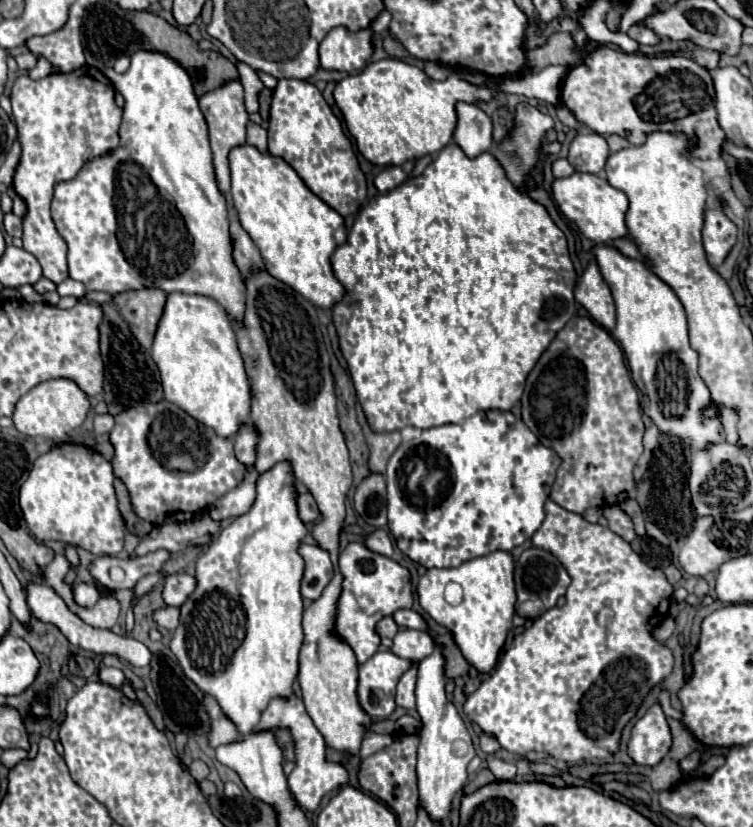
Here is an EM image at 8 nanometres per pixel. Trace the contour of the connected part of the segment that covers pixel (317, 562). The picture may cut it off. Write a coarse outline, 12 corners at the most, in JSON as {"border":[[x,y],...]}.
{"border":[[301,544],[305,560],[301,596],[321,598],[333,578],[329,552],[317,544]]}

